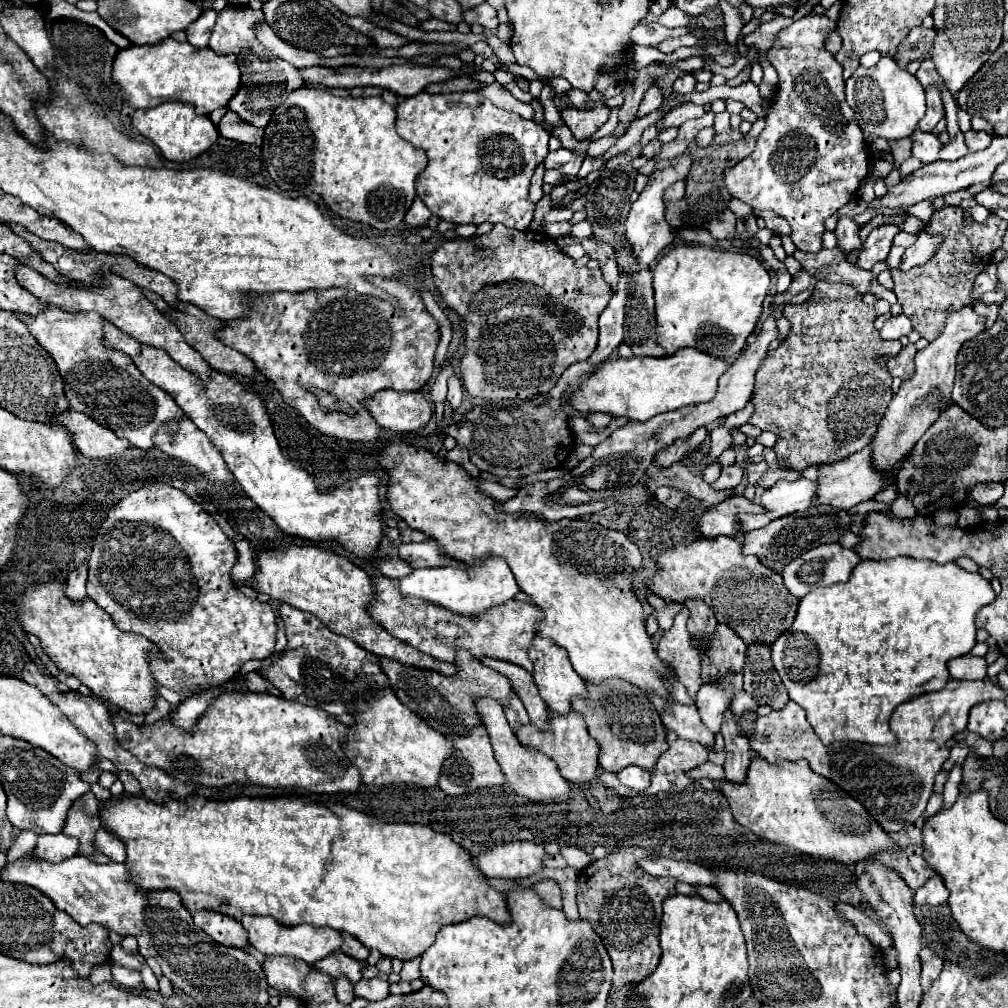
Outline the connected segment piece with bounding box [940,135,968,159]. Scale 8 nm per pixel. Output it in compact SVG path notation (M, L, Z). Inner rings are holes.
M964 135L956 137L956 139L954 139L954 143L944 145L944 149L940 151L940 159L948 159L948 157L952 157L952 155L956 155L956 157L964 157L960 152L968 153L968 147L964 145Z

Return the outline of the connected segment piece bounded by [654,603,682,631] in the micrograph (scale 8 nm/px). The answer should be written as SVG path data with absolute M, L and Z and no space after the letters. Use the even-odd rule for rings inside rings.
M668 603L668 607L666 607L666 609L662 609L662 611L654 611L654 617L658 619L658 625L660 625L660 629L662 629L662 631L666 631L666 629L670 629L670 627L672 627L674 615L676 615L680 609L682 609L682 605Z

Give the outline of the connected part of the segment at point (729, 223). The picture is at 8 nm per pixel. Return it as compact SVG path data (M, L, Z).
M726 209L716 221L712 221L712 225L708 225L708 231L716 239L734 239L734 235L736 235L736 215L730 209Z

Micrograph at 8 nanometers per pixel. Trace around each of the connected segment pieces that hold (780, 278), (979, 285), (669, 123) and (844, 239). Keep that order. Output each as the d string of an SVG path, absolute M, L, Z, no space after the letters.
M776 257L770 261L770 269L776 269L776 291L784 293L792 281L792 275L788 273L786 265L782 261L778 261Z
M990 263L986 269L975 278L972 291L973 301L979 301L981 295L985 292L993 291L998 282L996 265L994 263Z
M688 103L681 105L667 113L660 123L657 123L657 129L666 129L670 127L679 128L684 122L693 118L700 118L706 114L703 105Z
M838 217L838 227L836 227L836 237L838 237L838 245L850 253L856 247L862 247L862 241L858 237L860 227L854 223L852 217Z

